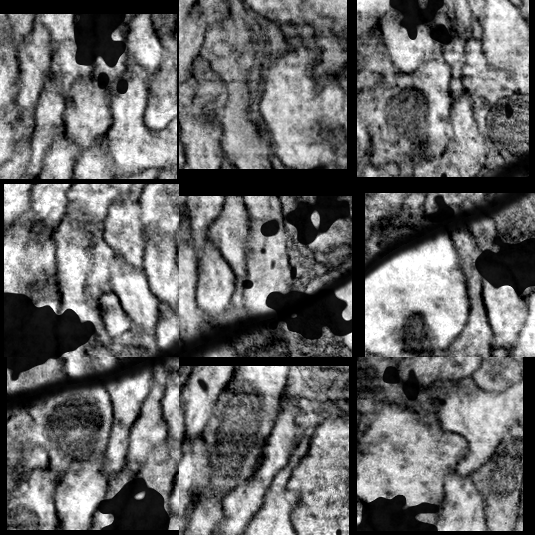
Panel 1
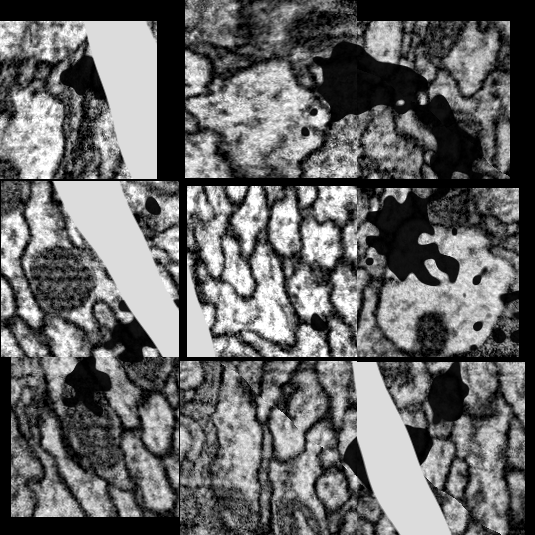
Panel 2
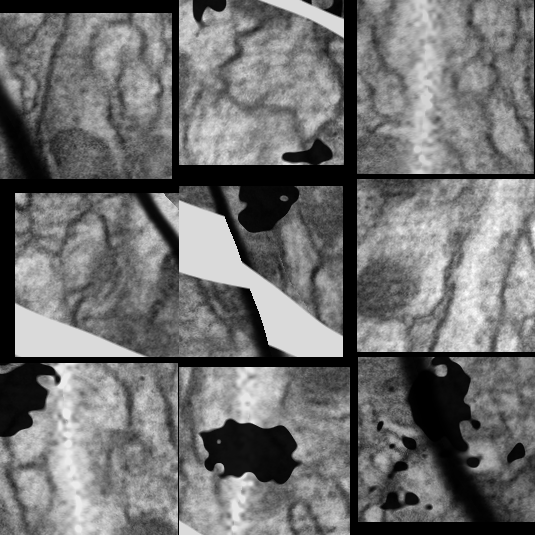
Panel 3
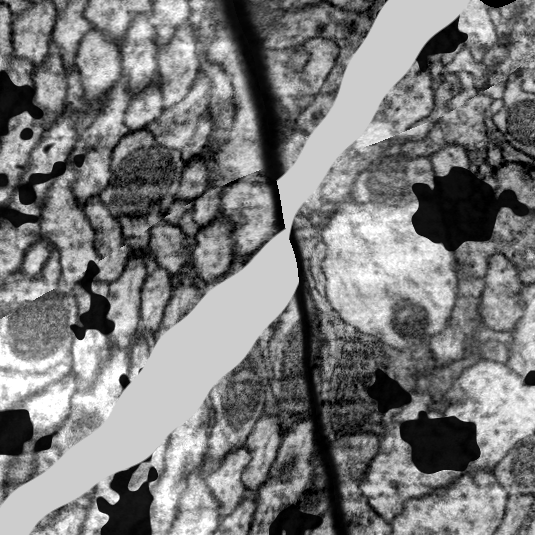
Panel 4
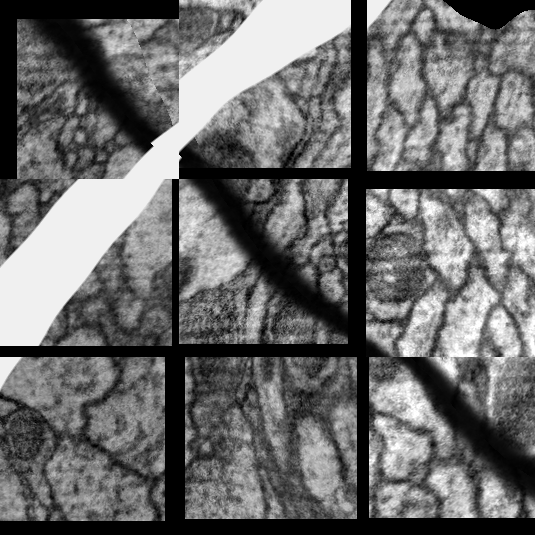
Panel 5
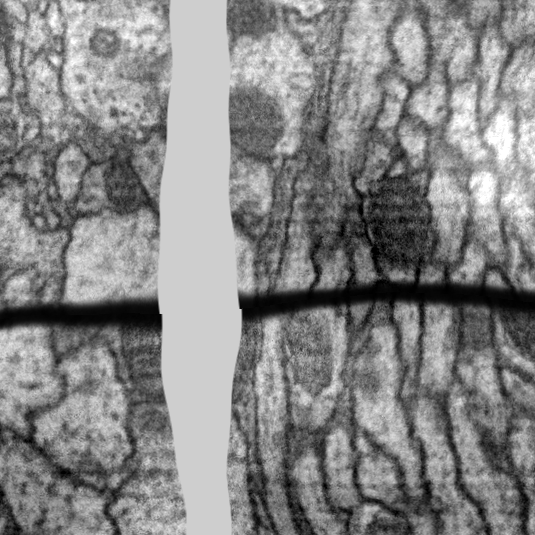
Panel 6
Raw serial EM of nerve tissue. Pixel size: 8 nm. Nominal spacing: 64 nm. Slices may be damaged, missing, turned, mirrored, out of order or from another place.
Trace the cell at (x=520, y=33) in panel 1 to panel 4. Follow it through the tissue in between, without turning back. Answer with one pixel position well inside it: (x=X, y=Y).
(x=470, y=13)

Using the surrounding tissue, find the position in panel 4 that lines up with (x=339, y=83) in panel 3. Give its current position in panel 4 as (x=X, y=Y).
(x=363, y=475)

